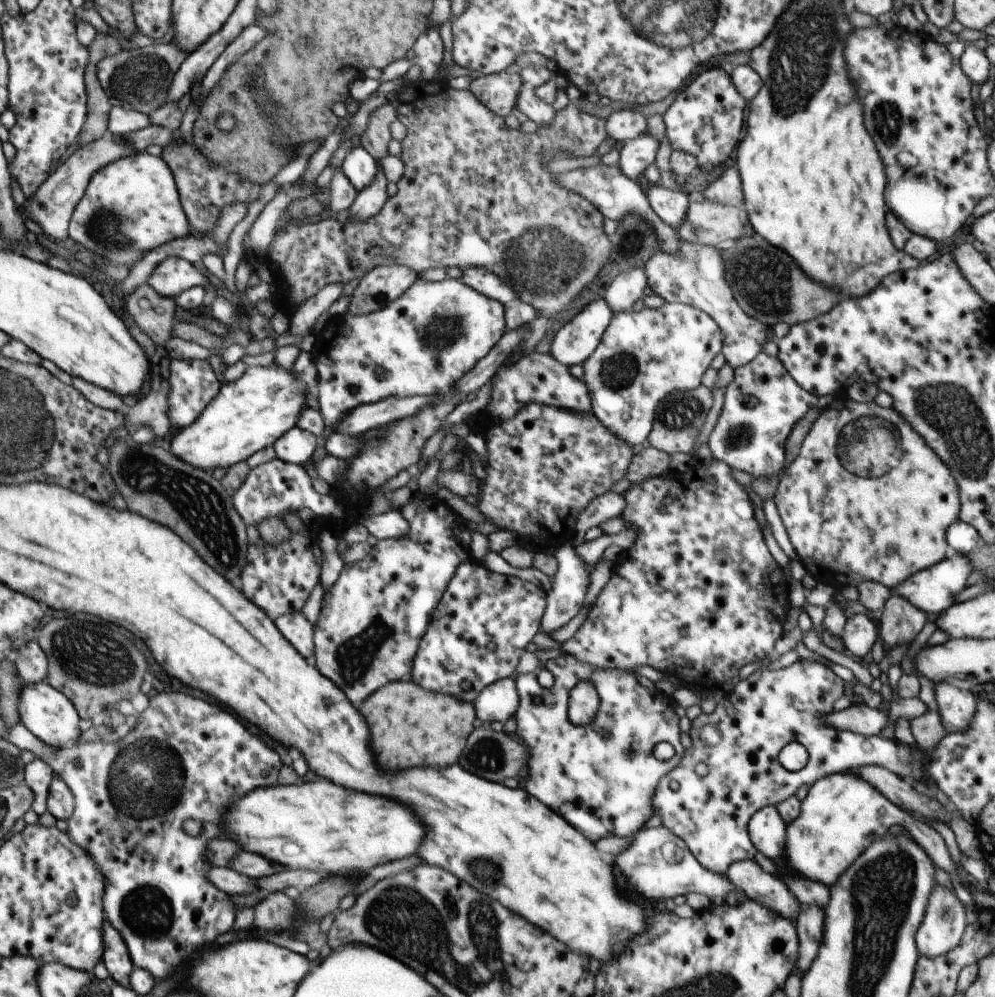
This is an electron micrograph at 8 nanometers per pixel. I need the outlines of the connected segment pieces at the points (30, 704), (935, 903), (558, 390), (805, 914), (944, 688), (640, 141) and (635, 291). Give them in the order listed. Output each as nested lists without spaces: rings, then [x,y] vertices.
[[[46,680],[37,682],[36,685],[30,683],[24,686],[19,692],[17,707],[21,723],[48,746],[64,749],[78,740],[80,715],[68,697],[50,686]]]
[[[936,884],[931,890],[922,924],[920,924],[915,934],[920,955],[936,958],[950,952],[960,942],[968,925],[964,906],[964,901],[958,899],[952,889]]]
[[[524,349],[516,362],[510,361],[513,353],[491,378],[490,401],[484,410],[474,416],[472,428],[476,434],[484,438],[490,428],[511,419],[523,406],[530,403],[542,403],[582,414],[591,413],[590,391],[586,383],[574,377],[569,367],[556,360],[550,352],[540,353],[534,349],[526,354]]]
[[[814,905],[802,906],[794,923],[799,936],[797,972],[803,978],[818,954],[822,934],[824,934],[825,912]]]
[[[941,682],[935,684],[935,697],[940,706],[942,724],[947,732],[960,732],[971,723],[976,710],[977,693],[960,690],[957,686]]]
[[[644,134],[628,141],[620,151],[618,168],[624,176],[637,181],[645,176],[648,166],[654,164],[658,147],[658,139],[653,135]]]
[[[644,268],[626,269],[607,288],[605,301],[613,313],[634,311],[636,302],[645,296],[646,286],[649,284]]]

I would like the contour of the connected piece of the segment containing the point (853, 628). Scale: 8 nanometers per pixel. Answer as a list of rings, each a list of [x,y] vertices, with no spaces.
[[[862,613],[847,619],[841,634],[842,642],[849,655],[859,661],[861,659],[864,663],[869,659],[870,650],[878,636],[878,625]]]

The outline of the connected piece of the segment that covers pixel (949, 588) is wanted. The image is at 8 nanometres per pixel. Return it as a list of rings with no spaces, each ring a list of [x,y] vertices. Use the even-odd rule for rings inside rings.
[[[966,555],[953,556],[951,559],[941,560],[938,564],[921,570],[901,582],[896,588],[896,594],[933,619],[954,604],[954,597],[966,588],[966,580],[972,572],[972,565]]]

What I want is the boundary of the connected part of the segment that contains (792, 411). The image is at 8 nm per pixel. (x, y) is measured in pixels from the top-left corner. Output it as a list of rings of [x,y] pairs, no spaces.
[[[757,354],[754,360],[736,368],[733,379],[727,384],[720,416],[707,442],[713,458],[754,477],[773,477],[785,466],[785,442],[794,425],[817,404],[818,397],[806,392],[791,377],[778,356]]]

